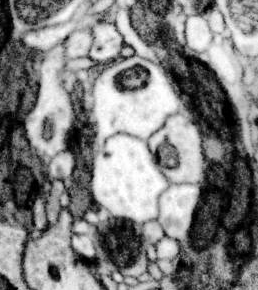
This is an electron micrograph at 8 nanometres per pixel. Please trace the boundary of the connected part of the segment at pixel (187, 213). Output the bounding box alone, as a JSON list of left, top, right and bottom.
[157,185,203,241]

